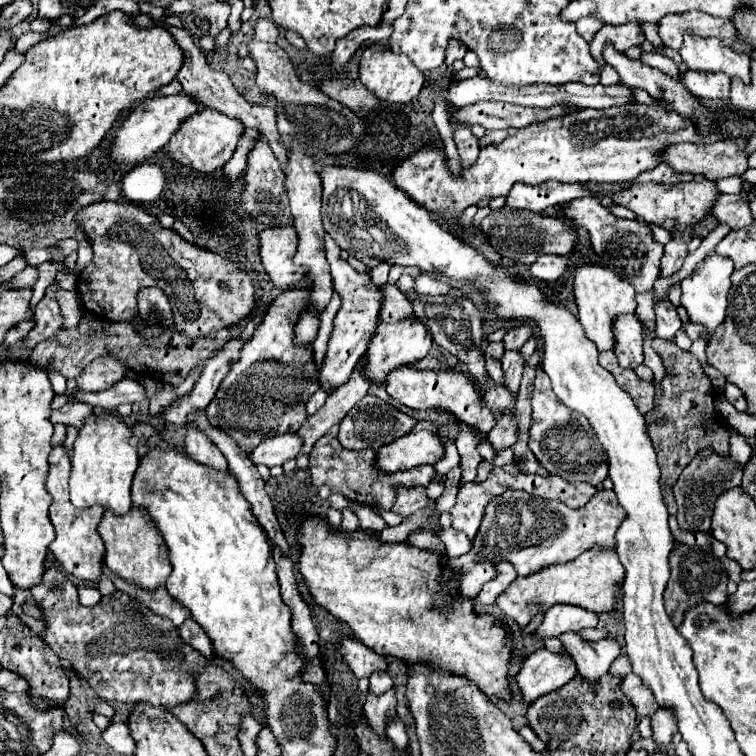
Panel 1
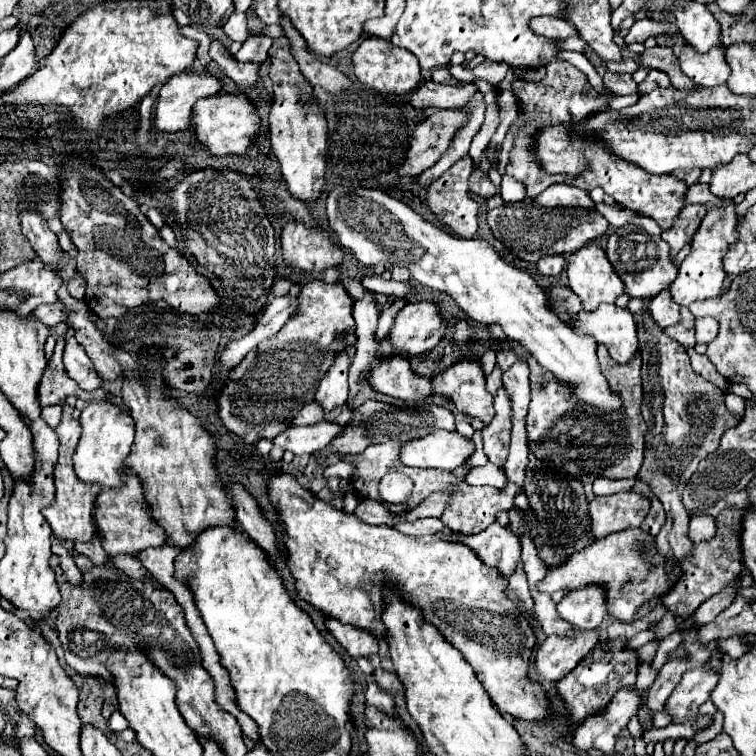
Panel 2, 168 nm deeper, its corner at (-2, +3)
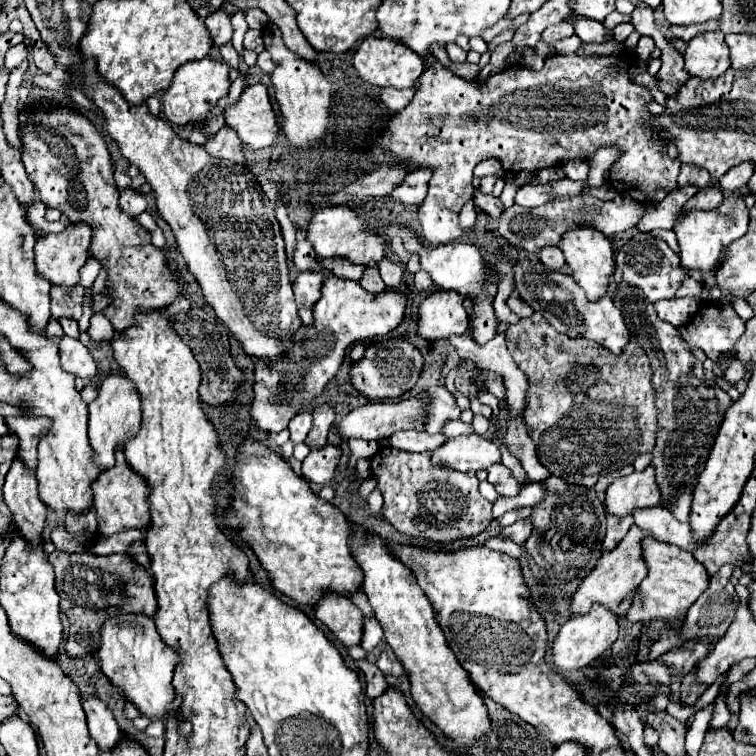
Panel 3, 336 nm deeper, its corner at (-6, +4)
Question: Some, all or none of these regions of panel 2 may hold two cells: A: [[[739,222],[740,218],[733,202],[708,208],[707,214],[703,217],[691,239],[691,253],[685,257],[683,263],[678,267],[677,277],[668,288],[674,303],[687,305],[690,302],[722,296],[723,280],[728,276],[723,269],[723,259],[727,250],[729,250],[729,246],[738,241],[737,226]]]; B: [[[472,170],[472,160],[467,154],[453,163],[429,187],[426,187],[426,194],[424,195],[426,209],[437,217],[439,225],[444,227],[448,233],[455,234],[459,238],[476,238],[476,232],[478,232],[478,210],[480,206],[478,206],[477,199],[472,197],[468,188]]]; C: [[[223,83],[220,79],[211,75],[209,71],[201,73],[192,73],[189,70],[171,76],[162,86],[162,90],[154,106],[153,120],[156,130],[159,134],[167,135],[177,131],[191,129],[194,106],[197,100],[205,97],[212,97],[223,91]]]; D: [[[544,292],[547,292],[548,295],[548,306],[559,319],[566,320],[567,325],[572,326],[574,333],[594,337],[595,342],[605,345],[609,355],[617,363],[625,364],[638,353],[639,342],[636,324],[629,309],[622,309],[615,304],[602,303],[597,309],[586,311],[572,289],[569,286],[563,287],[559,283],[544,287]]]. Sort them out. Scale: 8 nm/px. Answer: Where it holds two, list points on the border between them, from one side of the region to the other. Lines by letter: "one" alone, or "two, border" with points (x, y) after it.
A: one
B: one
C: one
D: one

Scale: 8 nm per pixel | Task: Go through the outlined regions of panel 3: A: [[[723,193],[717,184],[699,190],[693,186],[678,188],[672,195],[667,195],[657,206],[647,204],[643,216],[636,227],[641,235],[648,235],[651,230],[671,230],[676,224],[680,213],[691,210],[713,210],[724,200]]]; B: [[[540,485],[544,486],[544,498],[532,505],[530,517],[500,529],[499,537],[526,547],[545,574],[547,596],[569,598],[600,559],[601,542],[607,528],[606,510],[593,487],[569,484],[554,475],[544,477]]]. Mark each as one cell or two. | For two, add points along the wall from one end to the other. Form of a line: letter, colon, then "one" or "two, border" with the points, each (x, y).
A: two, border (699, 190), (682, 206), (681, 209), (683, 211)
B: two, border (530, 517), (532, 528), (524, 544)

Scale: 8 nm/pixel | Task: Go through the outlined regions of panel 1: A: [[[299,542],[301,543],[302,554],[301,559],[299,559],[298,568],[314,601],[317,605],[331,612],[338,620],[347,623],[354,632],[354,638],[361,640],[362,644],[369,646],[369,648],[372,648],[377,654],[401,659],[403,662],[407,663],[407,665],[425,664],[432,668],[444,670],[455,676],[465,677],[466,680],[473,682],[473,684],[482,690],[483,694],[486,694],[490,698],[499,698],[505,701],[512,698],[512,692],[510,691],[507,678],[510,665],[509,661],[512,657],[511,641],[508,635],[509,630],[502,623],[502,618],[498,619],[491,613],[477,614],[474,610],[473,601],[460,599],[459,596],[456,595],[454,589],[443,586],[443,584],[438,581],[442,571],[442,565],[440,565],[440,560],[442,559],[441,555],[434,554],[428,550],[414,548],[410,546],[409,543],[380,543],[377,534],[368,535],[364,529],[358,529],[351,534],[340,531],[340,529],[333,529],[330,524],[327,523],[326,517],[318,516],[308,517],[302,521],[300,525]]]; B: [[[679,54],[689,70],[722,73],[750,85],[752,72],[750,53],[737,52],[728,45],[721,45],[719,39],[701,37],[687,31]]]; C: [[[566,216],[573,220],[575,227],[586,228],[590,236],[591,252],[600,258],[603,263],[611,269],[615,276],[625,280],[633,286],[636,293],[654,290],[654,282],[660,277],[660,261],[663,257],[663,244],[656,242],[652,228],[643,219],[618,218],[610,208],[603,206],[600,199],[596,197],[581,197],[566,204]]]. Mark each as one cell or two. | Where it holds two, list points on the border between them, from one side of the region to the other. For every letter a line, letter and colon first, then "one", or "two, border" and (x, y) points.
A: one
B: one
C: one

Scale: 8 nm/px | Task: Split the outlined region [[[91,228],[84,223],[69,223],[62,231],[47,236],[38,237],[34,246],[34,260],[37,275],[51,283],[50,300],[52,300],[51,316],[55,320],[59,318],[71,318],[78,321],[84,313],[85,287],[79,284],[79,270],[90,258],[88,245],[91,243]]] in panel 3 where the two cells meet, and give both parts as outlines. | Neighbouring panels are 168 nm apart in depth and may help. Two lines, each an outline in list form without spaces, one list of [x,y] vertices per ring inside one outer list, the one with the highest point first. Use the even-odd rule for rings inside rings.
[[[69,223],[62,231],[38,237],[34,246],[34,260],[37,275],[51,283],[52,287],[63,287],[64,290],[74,288],[79,283],[79,270],[90,258],[88,245],[91,243],[91,228],[84,223]]]
[[[79,283],[69,290],[64,290],[63,287],[51,287],[51,316],[55,320],[59,320],[59,318],[71,318],[78,321],[84,313],[85,289]]]

